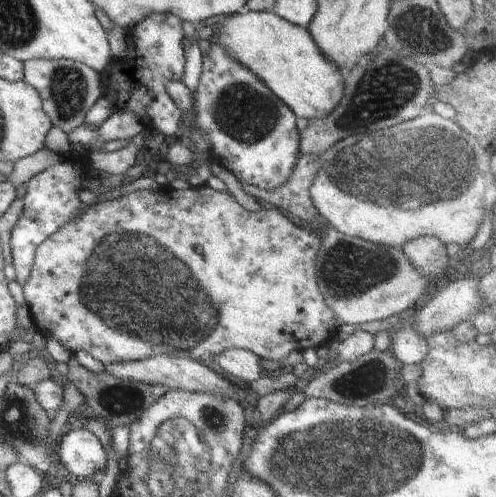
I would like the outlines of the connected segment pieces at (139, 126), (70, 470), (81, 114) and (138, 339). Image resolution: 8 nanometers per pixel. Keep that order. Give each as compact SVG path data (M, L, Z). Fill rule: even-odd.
M120 110L120 112L114 112L98 127L98 134L102 141L108 143L112 140L132 140L144 130L145 127L134 112Z
M68 427L59 438L57 448L60 473L76 478L92 479L97 471L105 470L107 454L100 440L86 428Z
M28 60L23 63L23 81L34 88L42 100L42 110L52 126L60 128L67 136L84 123L87 112L103 96L104 78L92 68L72 60Z
M205 184L178 191L166 185L156 192L137 191L116 200L104 200L85 206L82 214L64 224L36 248L31 274L23 286L24 297L30 307L36 335L43 340L46 337L60 340L71 354L76 350L83 350L103 365L143 360L158 352L168 352L177 357L211 364L218 354L230 348L245 349L260 359L285 364L288 354L294 350L302 353L310 348L318 350L338 335L339 327L334 322L334 310L326 304L318 289L314 265L320 246L322 236L318 231L312 232L296 226L280 209L261 208L258 212L248 212L228 191L216 191Z

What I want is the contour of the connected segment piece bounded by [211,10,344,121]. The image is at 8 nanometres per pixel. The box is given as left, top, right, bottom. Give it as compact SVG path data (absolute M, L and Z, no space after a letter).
M272 11L233 13L220 20L211 38L234 60L256 74L298 118L316 120L330 114L344 96L340 66L330 62L307 28L290 24Z

